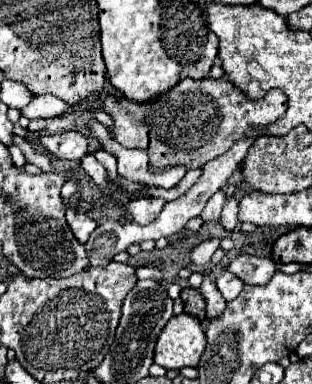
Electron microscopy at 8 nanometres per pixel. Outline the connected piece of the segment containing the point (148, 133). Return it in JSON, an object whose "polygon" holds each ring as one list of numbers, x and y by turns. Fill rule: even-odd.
{"polygon":[[184,79,178,81,170,93,154,97,154,101,128,101,126,97,106,95,102,111,114,121,112,139,126,149,144,149,152,167,184,165,188,169,200,169,210,159,222,155,230,145,246,131,262,127,280,119,286,111,262,111,260,105,242,105,246,95,226,79]]}

